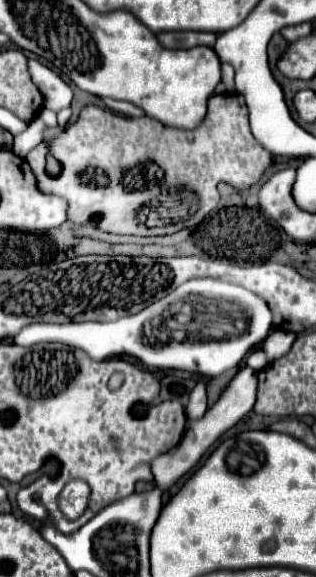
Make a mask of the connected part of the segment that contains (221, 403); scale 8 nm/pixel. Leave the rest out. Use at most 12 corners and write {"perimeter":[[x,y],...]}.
{"perimeter":[[256,370],[230,380],[218,402],[186,420],[180,444],[152,462],[168,492],[256,402]]}

